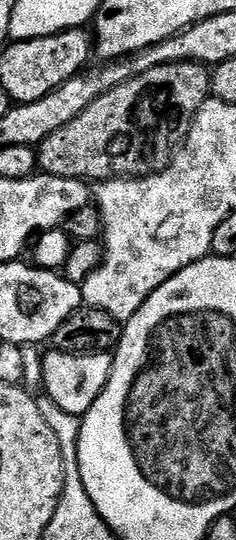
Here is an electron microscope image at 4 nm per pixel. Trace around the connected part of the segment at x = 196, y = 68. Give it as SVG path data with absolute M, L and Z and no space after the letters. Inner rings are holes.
M183 60L173 64L159 64L154 70L146 70L146 74L138 74L130 78L130 82L122 82L122 86L114 86L106 94L99 96L74 122L66 122L54 134L50 134L38 146L40 152L41 173L62 178L74 178L88 182L103 182L119 177L124 168L124 160L128 164L136 164L141 160L149 173L160 172L172 159L177 148L183 144L192 125L192 119L210 96L210 72L205 65L195 60Z

